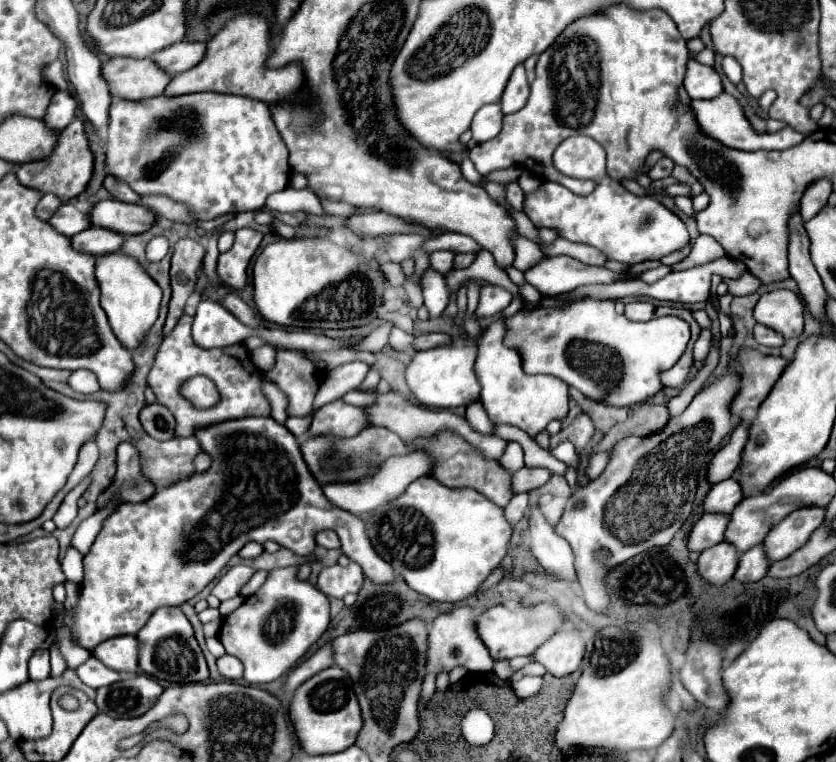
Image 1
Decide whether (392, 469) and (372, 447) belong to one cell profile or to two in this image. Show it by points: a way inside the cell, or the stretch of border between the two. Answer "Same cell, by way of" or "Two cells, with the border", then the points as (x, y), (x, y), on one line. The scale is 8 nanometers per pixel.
Two cells, with the border (322, 487), (330, 483), (358, 482), (370, 476), (375, 470), (378, 470), (385, 463), (385, 460), (411, 453), (416, 451), (417, 448), (423, 448)

